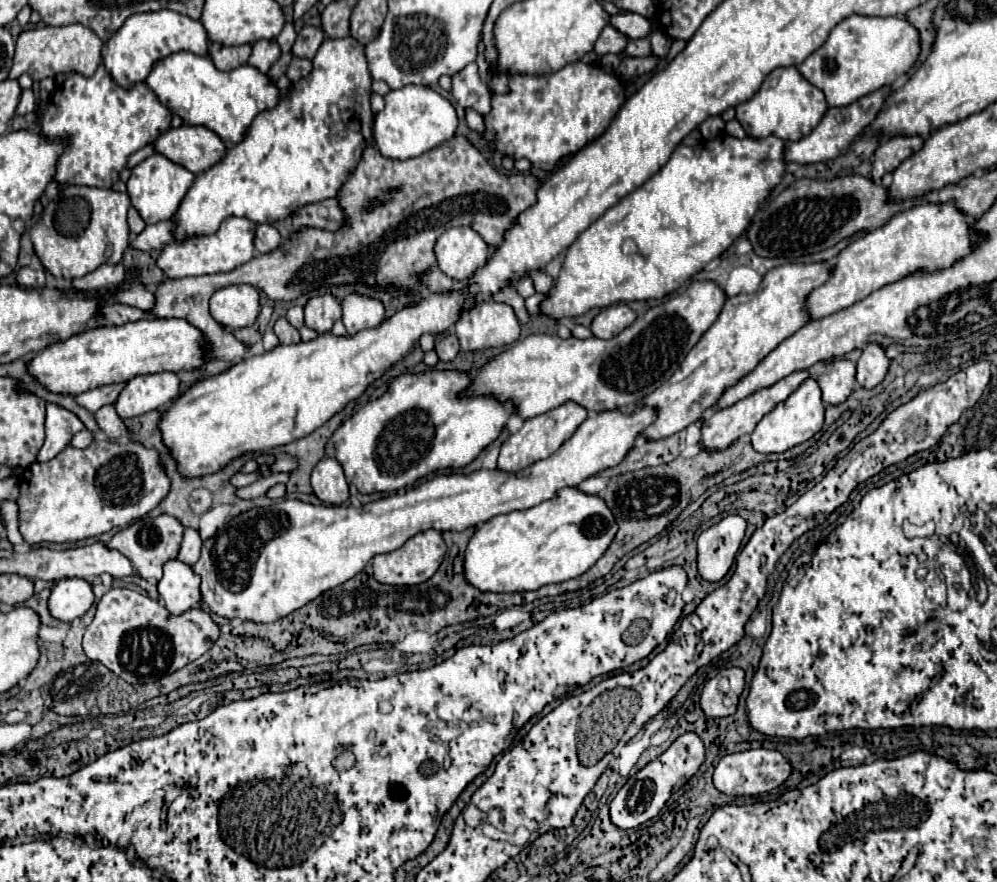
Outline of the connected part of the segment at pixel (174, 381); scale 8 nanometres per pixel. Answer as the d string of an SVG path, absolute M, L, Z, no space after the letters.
M159 372L131 378L121 390L115 410L127 420L145 412L165 408L179 396L179 378L175 372Z

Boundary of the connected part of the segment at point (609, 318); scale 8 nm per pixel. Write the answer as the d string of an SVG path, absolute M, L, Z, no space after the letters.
M613 304L609 308L603 308L593 324L591 324L591 332L595 338L601 340L609 340L611 336L621 334L625 328L629 328L635 322L637 314L627 306L627 304Z

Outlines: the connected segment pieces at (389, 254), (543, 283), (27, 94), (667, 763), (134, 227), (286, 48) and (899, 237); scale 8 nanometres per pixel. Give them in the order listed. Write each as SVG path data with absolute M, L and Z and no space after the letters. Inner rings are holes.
M455 136L453 140L449 140L449 142L445 142L445 144L437 146L437 148L433 148L433 150L429 150L429 152L417 156L417 158L409 158L409 160L391 160L391 158L381 156L379 150L375 150L375 146L367 146L365 152L363 152L363 156L361 156L361 162L357 164L357 170L353 172L353 176L349 178L349 182L345 182L345 186L341 188L341 194L339 194L339 198L337 198L339 204L341 204L341 208L343 208L345 214L349 216L349 226L341 228L339 232L327 232L327 230L319 230L319 228L303 228L303 230L291 234L291 238L285 240L285 244L283 244L281 248L277 248L277 250L273 250L273 252L269 252L269 254L265 254L265 256L255 256L253 260L245 262L243 266L239 266L239 268L235 268L235 270L231 270L231 272L221 272L221 274L211 274L211 276L197 276L197 278L181 278L181 280L165 280L165 282L159 284L159 288L157 288L157 292L155 292L157 310L153 310L153 314L155 314L157 318L181 318L181 314L185 314L185 320L187 320L191 326L195 326L197 330L201 330L201 334L203 334L203 346L209 348L211 358L213 358L213 360L231 362L231 360L241 358L241 356L245 354L245 346L243 346L243 343L239 342L231 332L225 332L225 328L223 328L219 322L215 322L215 320L211 318L209 300L219 288L233 286L233 284L251 284L251 286L263 290L267 296L297 296L297 298L303 296L303 294L307 294L307 292L313 292L313 290L321 288L321 284L347 284L347 282L365 282L367 286L387 286L387 284L393 284L393 286L401 286L401 288L407 288L407 290L413 290L415 284L417 284L417 274L429 270L429 266L435 266L433 246L435 246L437 236L441 236L445 230L449 230L449 228L453 228L453 226L469 226L469 228L473 228L475 232L483 234L483 240L485 240L487 244L499 246L499 244L503 242L503 232L513 224L513 220L515 220L525 208L529 208L529 206L535 202L535 198L537 198L537 196L535 196L535 190L537 190L537 188L539 188L539 180L533 178L533 176L529 176L529 174L511 174L511 176L509 176L509 174L497 172L497 170L487 162L487 158L485 158L471 142L467 142L467 140L461 138L461 136ZM373 200L381 200L383 204L377 206L375 210L367 212L365 206L367 206L369 202L373 202Z
M537 272L537 274L533 274L533 282L535 282L535 290L537 292L547 292L547 290L551 290L551 286L553 286L553 278L547 274L547 272Z
M29 88L29 90L23 90L23 94L21 94L21 102L19 102L19 106L17 106L17 114L27 114L27 112L35 112L35 108L37 108L37 104L35 104L35 94L33 94L33 90Z
M683 734L679 736L659 758L649 762L645 768L641 768L637 774L633 774L625 786L617 792L617 796L611 800L611 822L623 830L629 830L629 826L641 826L643 822L655 818L665 802L671 798L673 788L683 788L701 768L705 762L705 746L703 740L697 734Z
M129 210L129 218L127 218L127 222L129 222L129 230L133 232L133 234L141 234L143 230L145 230L145 222L141 220L141 216L137 214L137 210Z
M285 24L285 28L283 28L283 32L277 36L277 42L279 42L279 46L285 54L289 54L291 52L291 46L293 46L293 42L295 42L295 28L293 28L293 24Z
M945 202L945 206L915 206L913 210L905 210L893 216L885 226L847 244L837 254L829 280L807 296L805 310L811 320L821 320L917 270L933 272L937 268L949 268L955 260L969 254L977 240L979 236L971 232L965 214L961 214L953 202Z

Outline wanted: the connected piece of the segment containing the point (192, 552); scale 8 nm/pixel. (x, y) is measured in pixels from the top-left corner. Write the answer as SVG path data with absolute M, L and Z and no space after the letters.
M187 528L185 534L183 534L183 542L181 542L181 550L179 550L179 556L177 556L177 558L179 558L181 562L193 566L193 564L199 560L201 546L203 546L203 540L199 538L199 532Z

